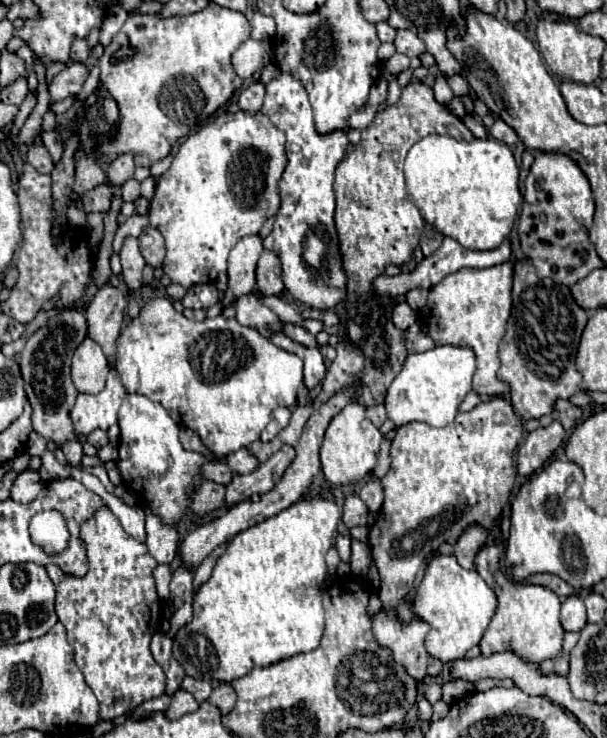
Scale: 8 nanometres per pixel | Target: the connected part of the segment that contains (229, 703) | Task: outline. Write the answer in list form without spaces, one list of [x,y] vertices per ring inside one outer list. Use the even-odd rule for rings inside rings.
[[[222,683],[220,687],[216,687],[216,689],[212,691],[212,695],[210,695],[208,701],[210,701],[212,705],[216,705],[222,715],[226,715],[226,713],[230,713],[230,709],[232,709],[234,703],[236,703],[236,693],[234,693],[234,689],[232,689],[228,683]]]

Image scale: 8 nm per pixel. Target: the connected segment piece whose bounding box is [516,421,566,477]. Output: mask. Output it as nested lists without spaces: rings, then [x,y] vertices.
[[[552,421],[548,427],[538,427],[536,431],[528,433],[522,445],[518,447],[518,457],[516,457],[518,473],[528,477],[536,469],[540,469],[544,461],[560,447],[564,437],[566,431],[560,425],[560,421]]]

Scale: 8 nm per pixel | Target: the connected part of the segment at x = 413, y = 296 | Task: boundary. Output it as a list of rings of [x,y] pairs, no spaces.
[[[414,289],[406,295],[406,303],[412,307],[412,311],[420,311],[426,305],[426,295],[428,295],[426,289]]]

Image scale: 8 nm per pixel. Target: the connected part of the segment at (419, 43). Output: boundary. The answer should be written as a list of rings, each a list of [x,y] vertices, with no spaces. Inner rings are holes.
[[[400,29],[394,39],[394,45],[396,45],[398,53],[404,53],[408,57],[420,57],[426,51],[424,41],[410,29]]]

